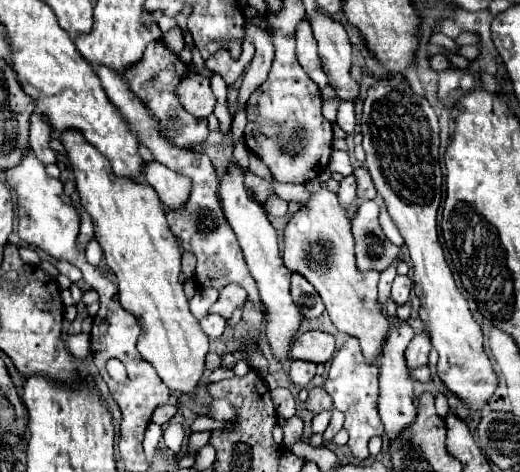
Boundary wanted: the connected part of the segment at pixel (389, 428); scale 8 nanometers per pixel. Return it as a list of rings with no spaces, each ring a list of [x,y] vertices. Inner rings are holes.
[[[389,320],[391,324],[391,330],[389,330],[389,338],[385,342],[385,350],[381,354],[381,360],[379,360],[379,388],[381,388],[381,394],[379,394],[379,416],[383,420],[383,426],[385,426],[385,436],[387,440],[395,440],[397,434],[401,434],[401,430],[405,430],[409,424],[415,422],[415,416],[417,416],[417,408],[415,408],[415,388],[413,388],[413,378],[411,378],[411,372],[407,368],[407,362],[405,362],[405,348],[407,344],[411,342],[411,338],[415,336],[411,326],[407,322],[401,322],[401,326],[395,326],[393,320]]]

